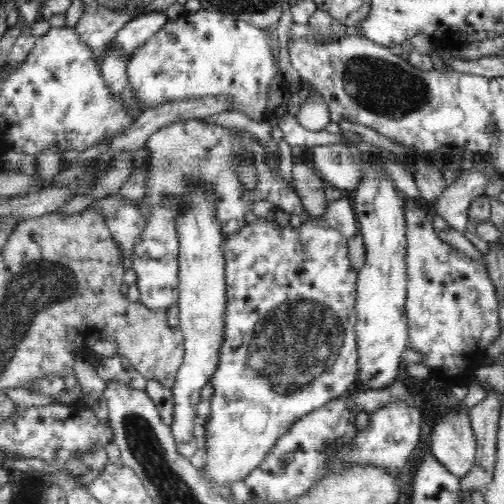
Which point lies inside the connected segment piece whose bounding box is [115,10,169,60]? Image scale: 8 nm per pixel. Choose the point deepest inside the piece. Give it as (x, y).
(142, 27)

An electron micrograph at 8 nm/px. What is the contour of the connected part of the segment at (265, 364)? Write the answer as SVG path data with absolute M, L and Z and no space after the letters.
M256 218L256 222L246 223L240 230L223 238L222 252L225 258L225 281L227 303L225 306L225 325L219 350L219 363L216 374L210 378L214 387L214 395L210 400L210 420L203 424L206 431L206 464L202 471L203 478L209 482L214 492L222 488L231 488L234 482L240 482L267 458L276 442L288 433L292 426L306 414L318 410L332 400L348 394L350 385L358 379L360 370L357 360L357 342L355 326L357 314L355 302L357 299L357 271L354 270L348 257L348 238L339 230L332 228L325 219L309 218L300 227L294 228L289 224L279 225L276 221L266 218Z

